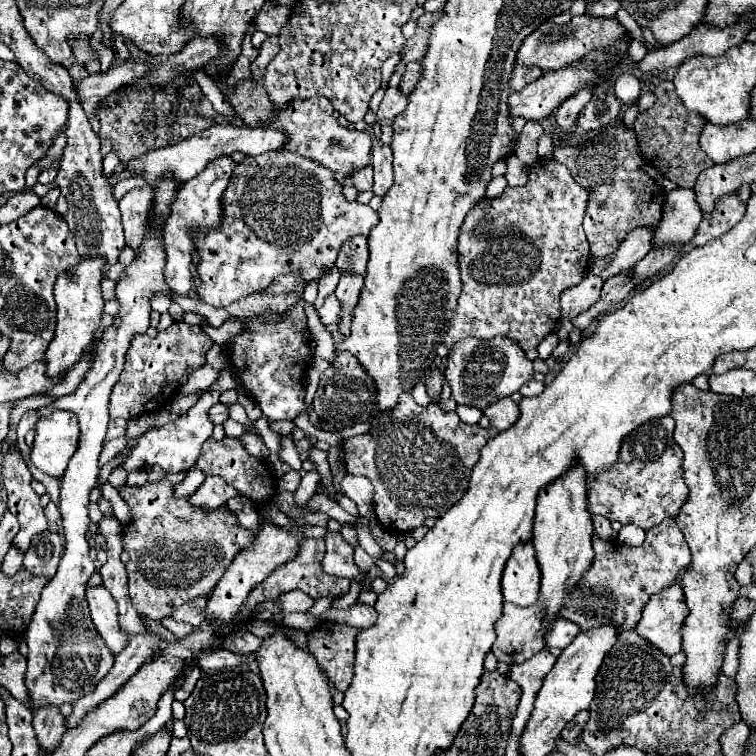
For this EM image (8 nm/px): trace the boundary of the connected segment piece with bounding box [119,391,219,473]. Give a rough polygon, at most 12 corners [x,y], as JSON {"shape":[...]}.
{"shape":[[217,391],[175,423],[137,439],[119,467],[127,473],[161,465],[179,473],[195,463],[213,433],[207,411]]}

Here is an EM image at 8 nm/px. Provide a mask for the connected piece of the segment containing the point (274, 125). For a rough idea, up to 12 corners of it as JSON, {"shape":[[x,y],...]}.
{"shape":[[215,79],[251,129],[287,133],[285,151],[353,175],[371,135],[337,123],[325,97],[275,109],[263,79]]}

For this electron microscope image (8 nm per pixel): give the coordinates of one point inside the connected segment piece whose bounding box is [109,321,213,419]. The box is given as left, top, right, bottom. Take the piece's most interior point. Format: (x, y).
(155, 368)

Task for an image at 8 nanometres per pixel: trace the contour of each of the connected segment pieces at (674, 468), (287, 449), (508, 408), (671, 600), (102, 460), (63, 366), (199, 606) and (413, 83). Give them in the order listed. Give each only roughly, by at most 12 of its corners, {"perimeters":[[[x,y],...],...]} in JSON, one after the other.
{"perimeters":[[[667,415],[591,479],[589,513],[649,531],[689,489]],[[291,435],[283,437],[279,457],[295,471],[301,469],[301,457],[291,441]],[[511,397],[493,401],[483,413],[491,427],[505,431],[517,421]],[[681,585],[655,593],[635,631],[663,655],[679,653],[687,617]],[[126,436],[105,442],[99,468],[119,454],[130,439]],[[103,261],[55,281],[47,377],[81,361],[101,327]],[[205,597],[187,601],[171,619],[201,627],[205,621]],[[421,61],[407,63],[399,89],[405,95],[417,87],[421,73]]]}

